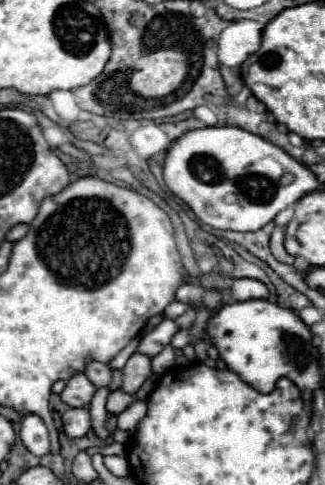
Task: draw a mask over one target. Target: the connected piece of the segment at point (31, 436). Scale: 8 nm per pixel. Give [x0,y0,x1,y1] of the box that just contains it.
[20,415,50,457]

